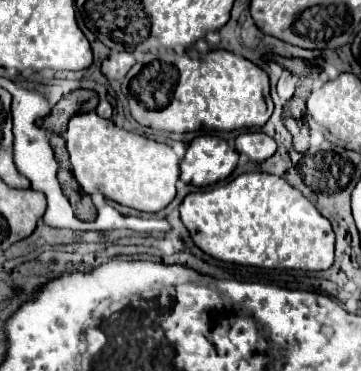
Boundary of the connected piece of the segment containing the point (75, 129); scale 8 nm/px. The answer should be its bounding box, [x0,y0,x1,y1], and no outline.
[66,112,178,212]

